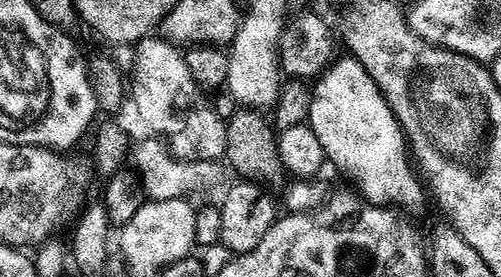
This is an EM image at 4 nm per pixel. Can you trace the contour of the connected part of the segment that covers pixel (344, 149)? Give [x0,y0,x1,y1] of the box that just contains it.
[308,55,427,210]

